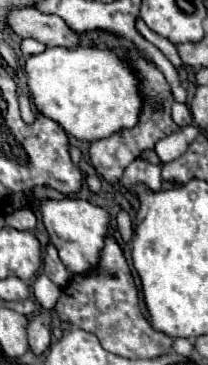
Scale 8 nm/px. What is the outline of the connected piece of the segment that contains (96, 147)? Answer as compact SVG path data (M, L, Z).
M130 56L128 62L130 62L130 66L134 68L136 76L140 78L140 90L142 90L142 96L144 96L144 108L142 108L142 114L140 114L140 122L138 122L134 128L130 128L130 130L122 130L122 132L118 132L118 134L112 134L112 136L108 136L108 138L102 138L102 140L92 142L92 144L90 144L90 150L88 150L90 162L92 162L94 170L96 170L108 184L116 184L116 182L122 178L126 166L128 166L132 160L136 160L136 158L142 154L142 150L154 148L154 144L156 144L160 138L164 138L164 136L172 134L174 130L178 130L178 126L176 126L176 124L172 122L172 118L170 118L170 108L172 108L172 104L174 104L174 98L172 98L172 92L170 92L170 86L168 86L168 82L166 82L164 74L162 74L156 66L148 64L144 58Z

